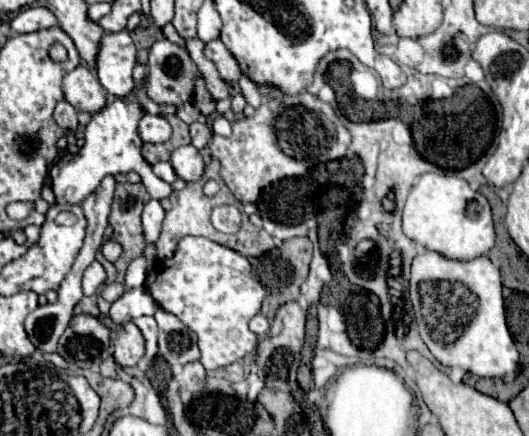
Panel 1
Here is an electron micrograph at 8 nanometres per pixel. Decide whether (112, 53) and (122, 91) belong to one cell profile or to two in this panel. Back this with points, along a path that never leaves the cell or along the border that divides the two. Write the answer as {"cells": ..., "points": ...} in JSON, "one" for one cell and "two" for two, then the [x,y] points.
{"cells":"one","points":[[108,69]]}

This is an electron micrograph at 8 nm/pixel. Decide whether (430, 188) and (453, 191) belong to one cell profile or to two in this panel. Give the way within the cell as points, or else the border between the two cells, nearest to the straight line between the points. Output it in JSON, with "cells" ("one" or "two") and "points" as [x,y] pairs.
{"cells":"one","points":[[441,187]]}

